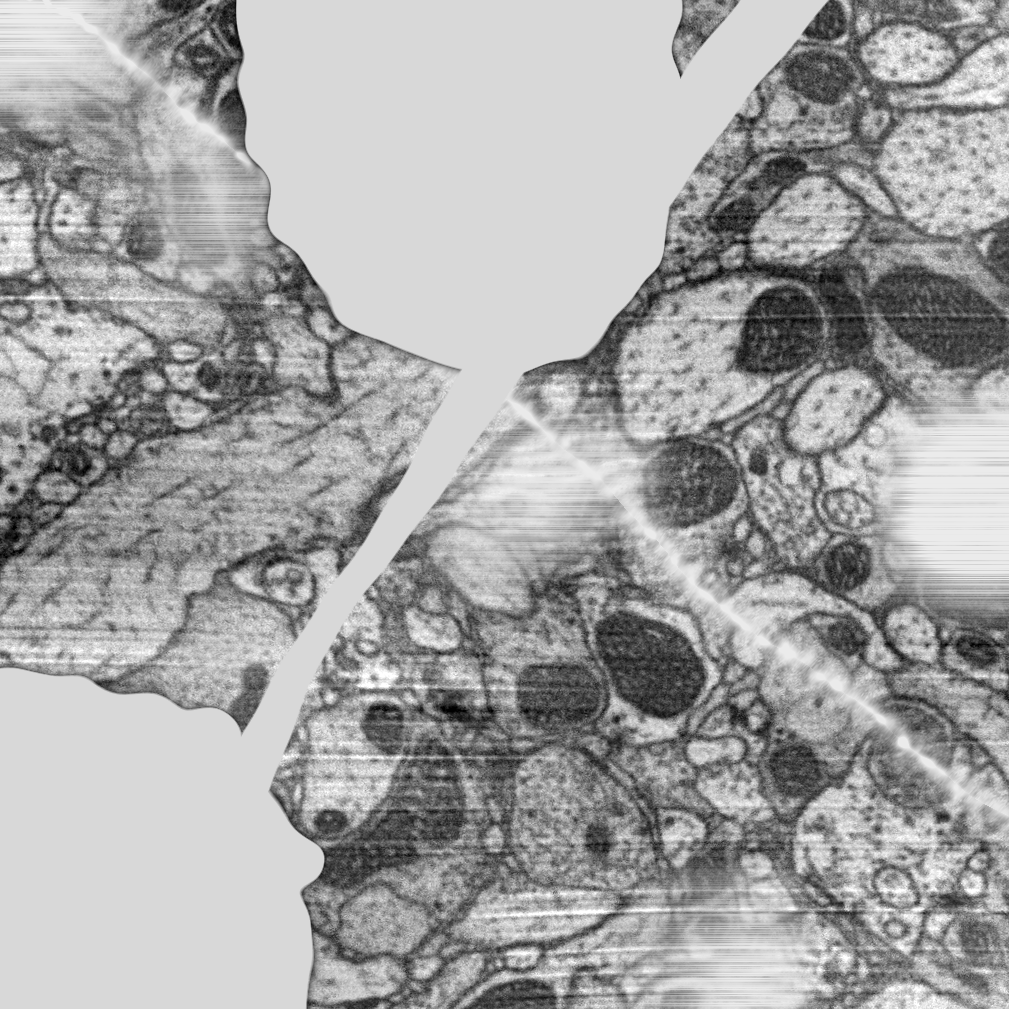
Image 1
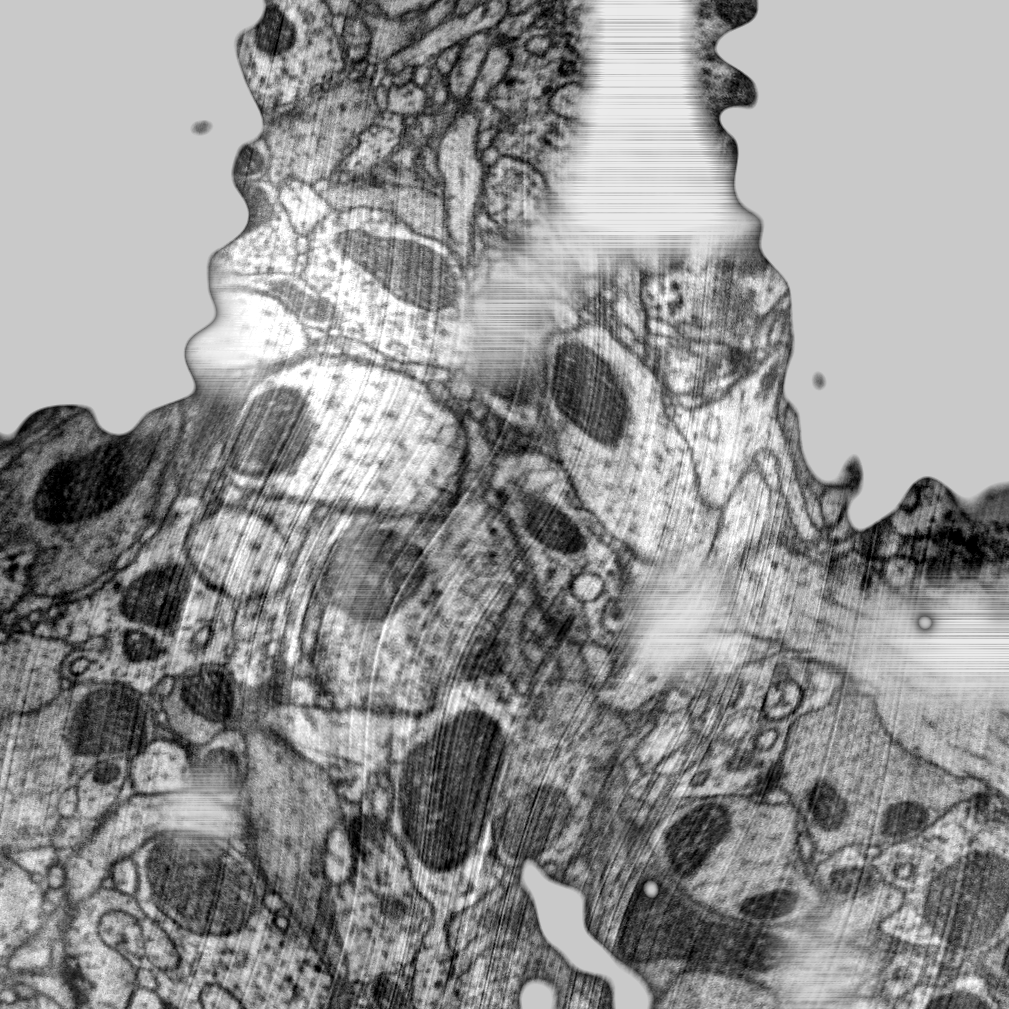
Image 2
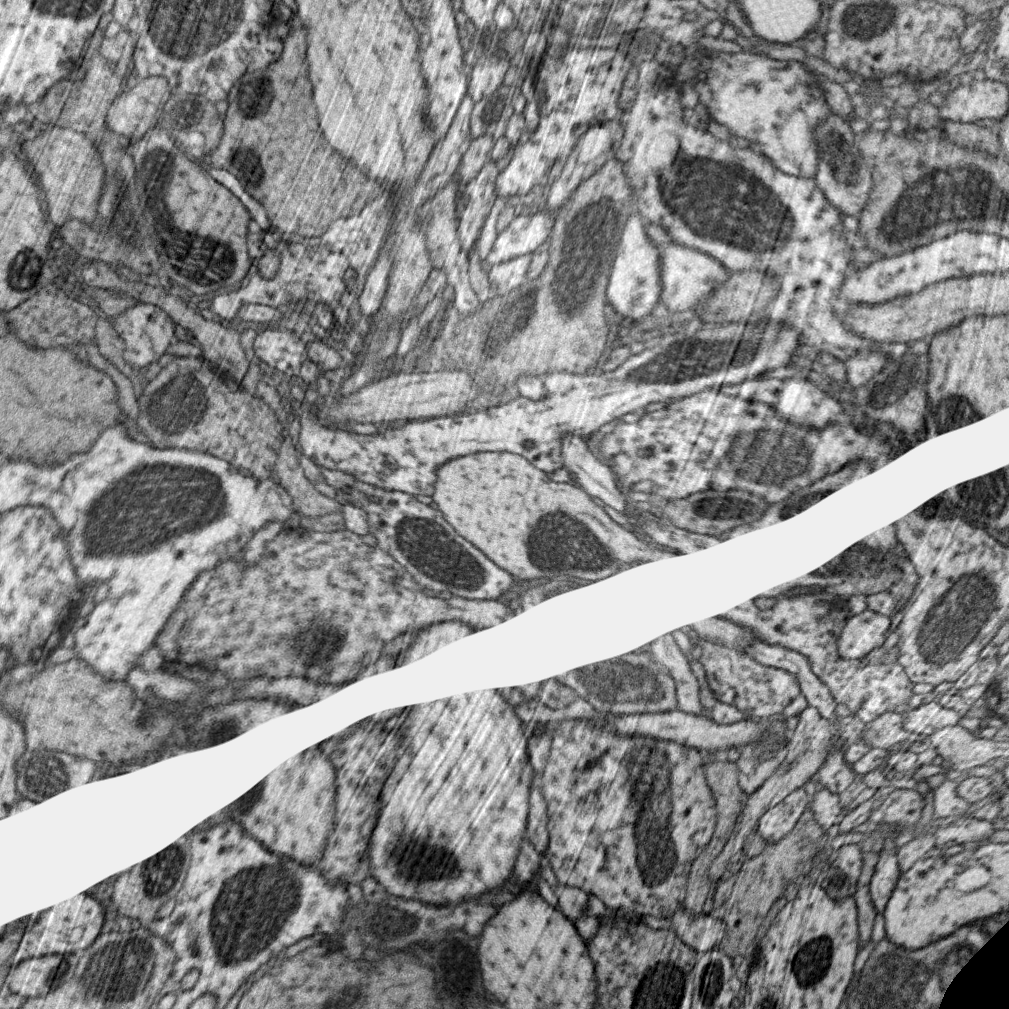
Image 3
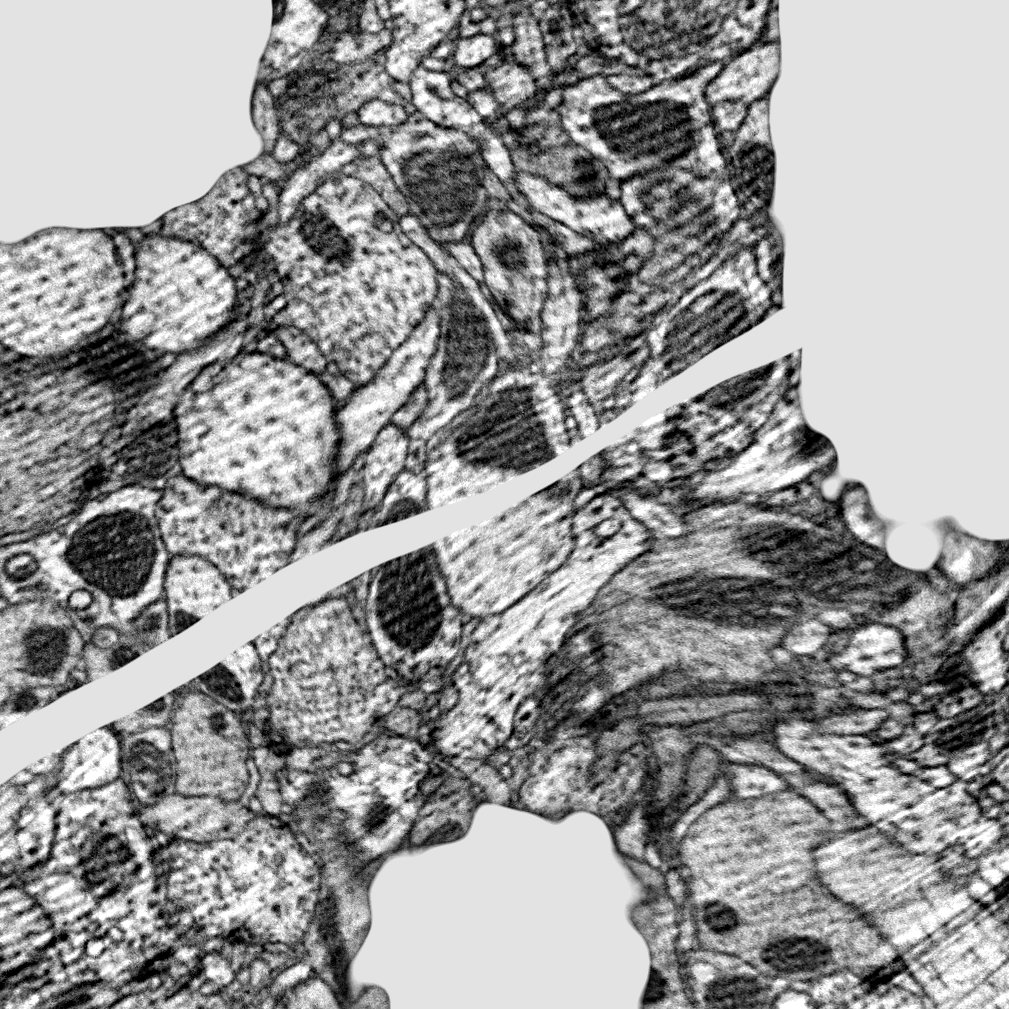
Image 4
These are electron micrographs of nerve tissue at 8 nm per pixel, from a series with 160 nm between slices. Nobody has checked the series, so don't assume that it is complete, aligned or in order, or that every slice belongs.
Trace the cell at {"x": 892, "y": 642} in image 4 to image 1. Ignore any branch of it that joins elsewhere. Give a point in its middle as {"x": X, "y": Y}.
{"x": 183, "y": 412}

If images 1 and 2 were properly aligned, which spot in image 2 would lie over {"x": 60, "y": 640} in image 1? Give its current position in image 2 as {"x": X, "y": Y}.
{"x": 1000, "y": 733}

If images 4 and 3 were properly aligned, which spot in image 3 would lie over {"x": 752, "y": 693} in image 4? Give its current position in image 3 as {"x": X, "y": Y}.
{"x": 432, "y": 280}

